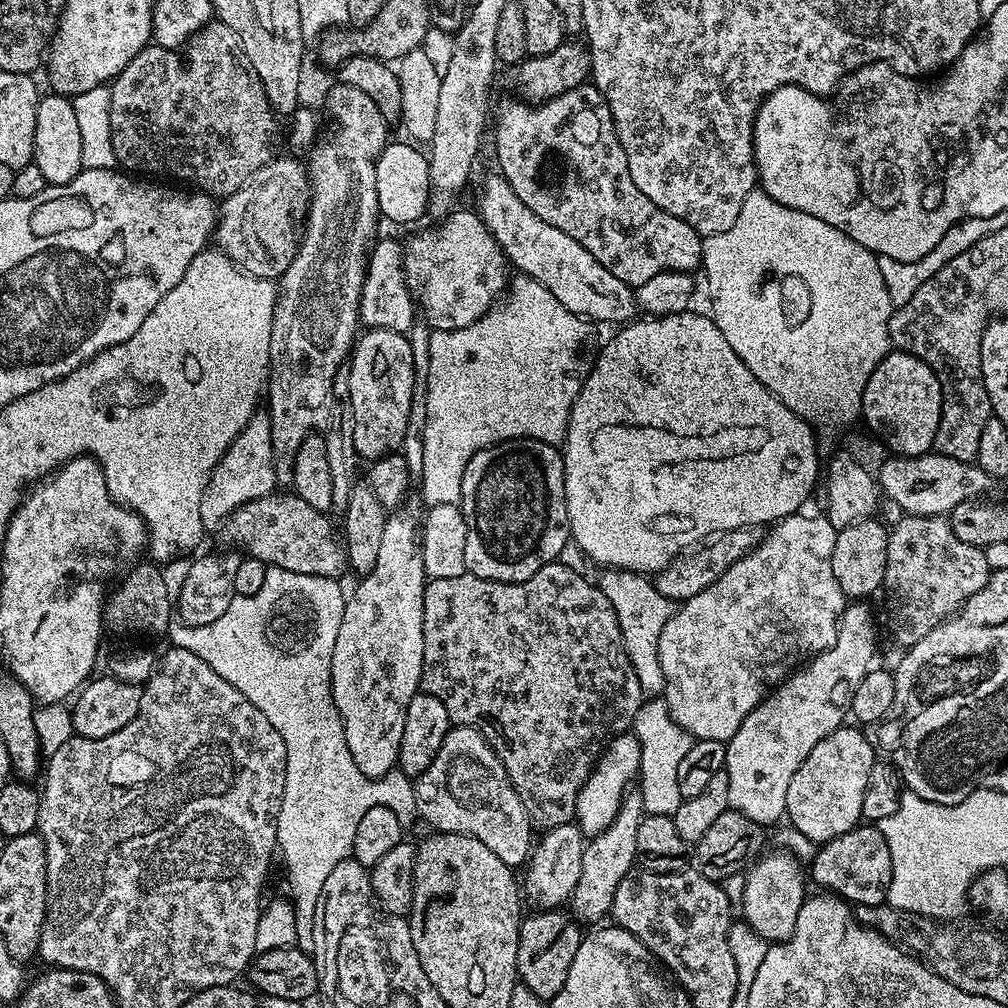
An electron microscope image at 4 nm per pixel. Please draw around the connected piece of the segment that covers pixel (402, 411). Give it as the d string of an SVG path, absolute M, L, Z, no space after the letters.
M381 328L367 329L355 341L347 370L350 386L347 401L354 410L354 446L365 461L375 462L381 456L395 453L403 445L406 426L410 422L410 402L414 394L414 366L407 335L403 332Z

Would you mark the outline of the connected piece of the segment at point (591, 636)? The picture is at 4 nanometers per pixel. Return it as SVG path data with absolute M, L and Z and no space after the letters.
M553 562L542 566L538 574L517 584L494 582L471 574L458 578L438 578L428 580L424 585L422 630L424 631L424 661L420 686L423 692L438 698L438 702L446 706L446 714L453 725L477 728L484 739L491 744L498 758L506 766L506 774L514 790L518 790L518 798L522 798L522 806L526 806L528 817L532 819L537 829L547 830L569 823L576 814L578 794L588 780L588 775L595 768L601 752L607 748L608 741L615 736L627 733L638 710L646 703L646 693L638 682L638 674L634 674L634 666L626 652L622 630L618 624L618 614L614 614L614 606L610 606L610 598L606 598L604 591L593 581L591 584L582 573L567 568L564 562Z

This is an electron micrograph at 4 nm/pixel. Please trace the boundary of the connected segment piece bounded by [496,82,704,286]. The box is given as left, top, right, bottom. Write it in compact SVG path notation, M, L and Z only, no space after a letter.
M585 82L579 84L574 90L566 90L566 94L558 94L554 98L533 104L512 100L506 101L501 106L500 117L496 120L496 160L500 163L498 171L506 178L506 182L510 182L514 194L518 194L518 198L522 198L522 202L526 206L530 206L530 210L534 214L538 214L538 218L542 218L542 222L550 222L550 226L558 226L558 230L570 234L570 238L574 238L574 242L582 242L582 246L586 246L586 250L590 250L590 254L594 254L594 258L598 258L598 262L602 262L602 266L606 266L606 270L610 270L610 274L614 274L614 278L622 278L622 282L633 286L642 282L650 282L650 278L654 278L654 274L663 272L692 274L695 273L695 268L697 271L701 267L704 259L704 241L700 233L694 231L690 226L686 226L686 222L682 222L682 218L674 218L674 214L666 214L666 210L654 206L654 202L650 202L650 198L646 198L646 194L642 194L642 190L638 190L638 186L634 186L634 178L630 178L630 166L626 166L626 150L622 150L622 142L618 142L610 106L595 84Z

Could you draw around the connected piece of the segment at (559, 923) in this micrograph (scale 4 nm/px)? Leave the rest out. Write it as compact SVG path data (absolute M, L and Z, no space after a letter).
M536 910L531 914L533 916L525 915L520 922L516 974L519 983L534 990L540 1000L547 1002L566 986L566 974L570 974L570 962L574 962L574 954L578 954L582 928L564 910Z

